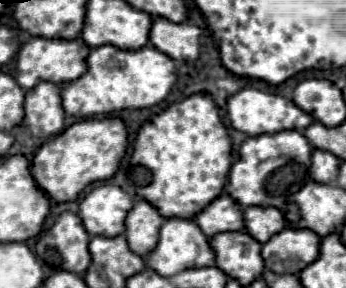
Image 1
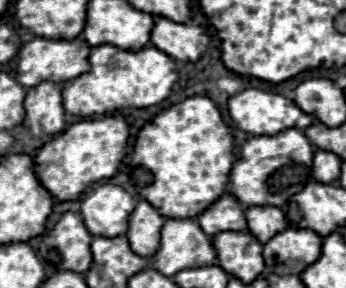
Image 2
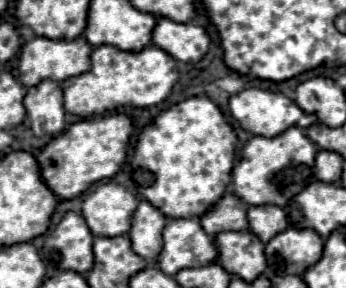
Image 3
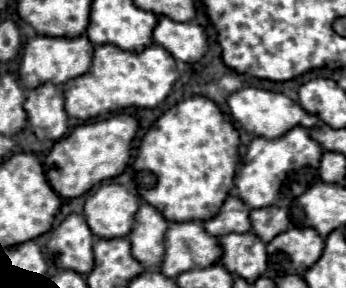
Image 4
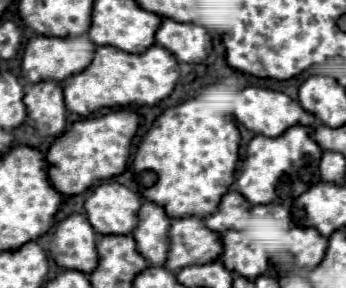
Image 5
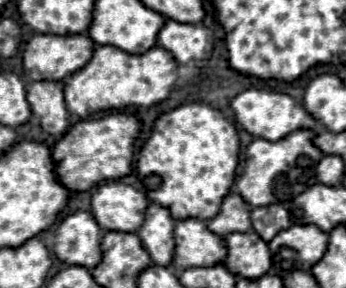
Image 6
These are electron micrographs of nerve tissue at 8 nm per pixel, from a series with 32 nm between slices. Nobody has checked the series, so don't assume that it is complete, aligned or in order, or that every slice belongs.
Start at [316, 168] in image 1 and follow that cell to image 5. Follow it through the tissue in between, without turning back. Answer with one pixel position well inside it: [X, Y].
[333, 170]

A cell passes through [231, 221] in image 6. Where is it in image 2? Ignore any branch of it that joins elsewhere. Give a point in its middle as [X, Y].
[227, 214]

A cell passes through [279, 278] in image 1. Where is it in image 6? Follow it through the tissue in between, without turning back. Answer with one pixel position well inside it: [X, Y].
[301, 284]

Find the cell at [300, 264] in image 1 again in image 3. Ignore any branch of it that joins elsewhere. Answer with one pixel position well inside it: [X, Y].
[292, 252]

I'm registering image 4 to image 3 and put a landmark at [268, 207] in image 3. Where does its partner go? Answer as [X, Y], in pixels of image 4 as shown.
[269, 209]

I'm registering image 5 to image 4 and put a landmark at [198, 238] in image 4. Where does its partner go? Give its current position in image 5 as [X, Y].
[197, 234]

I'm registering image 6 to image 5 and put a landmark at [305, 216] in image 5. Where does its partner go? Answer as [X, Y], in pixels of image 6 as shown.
[302, 214]

